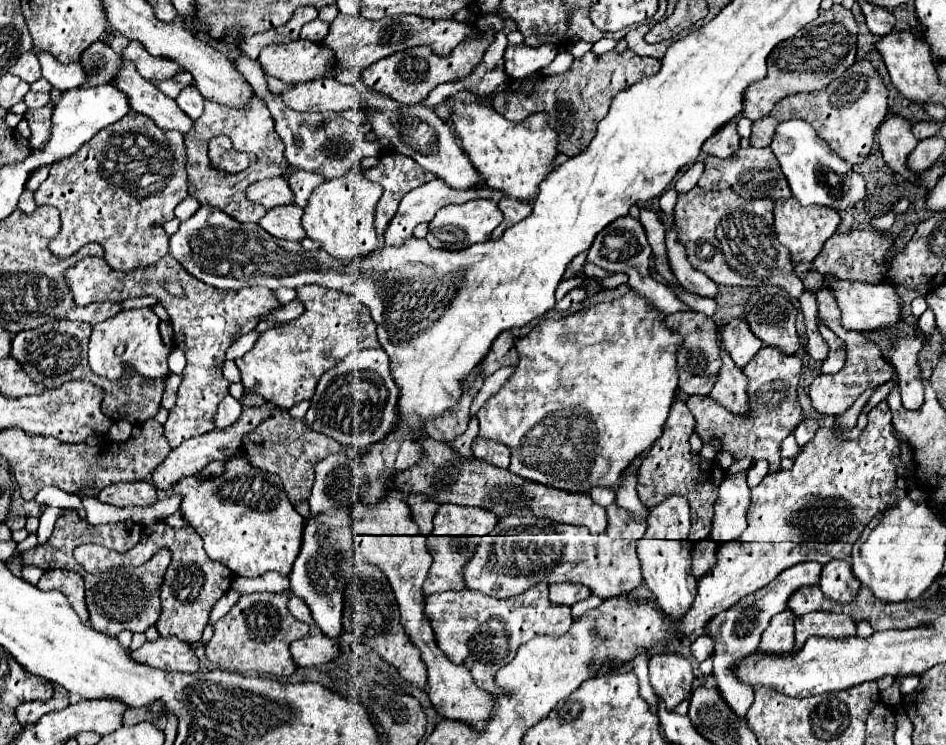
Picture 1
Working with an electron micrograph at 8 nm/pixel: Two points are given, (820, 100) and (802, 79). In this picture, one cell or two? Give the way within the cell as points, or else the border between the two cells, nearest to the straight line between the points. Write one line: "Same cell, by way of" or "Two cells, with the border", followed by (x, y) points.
Two cells, with the border (774, 107), (780, 101), (785, 100), (786, 97), (791, 97), (798, 93), (811, 93), (825, 89), (834, 79), (841, 77), (846, 72), (846, 69)

